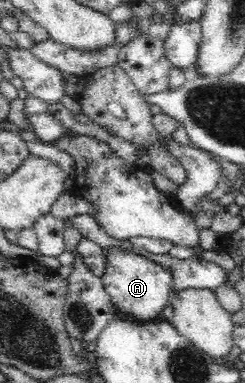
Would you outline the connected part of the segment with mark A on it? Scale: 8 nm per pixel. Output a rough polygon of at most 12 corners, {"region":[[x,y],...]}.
{"region":[[121,248],[104,249],[114,312],[155,320],[172,296],[171,272]]}

